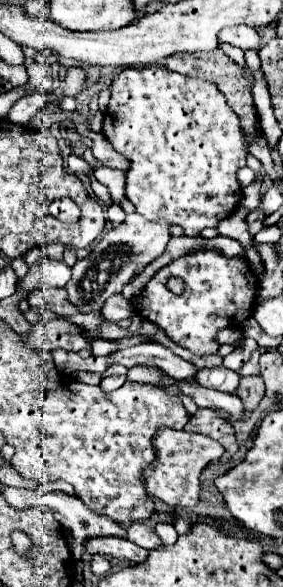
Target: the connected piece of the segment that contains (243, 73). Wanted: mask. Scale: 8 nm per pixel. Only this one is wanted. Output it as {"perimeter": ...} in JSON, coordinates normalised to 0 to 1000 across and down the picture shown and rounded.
{"perimeter":[[[756,82],[742,89],[686,89],[686,92],[608,92],[580,99],[580,112],[622,123],[643,123],[657,129],[693,129],[735,140],[756,140],[770,147],[770,153],[799,164],[806,181],[841,194],[848,211],[855,211],[855,225],[869,235],[869,245],[890,245],[919,225],[912,225],[912,194],[905,194],[905,181],[898,181],[898,164],[890,164],[890,150],[898,150],[898,123],[862,109],[834,109],[820,99],[806,99],[777,82]]]}

